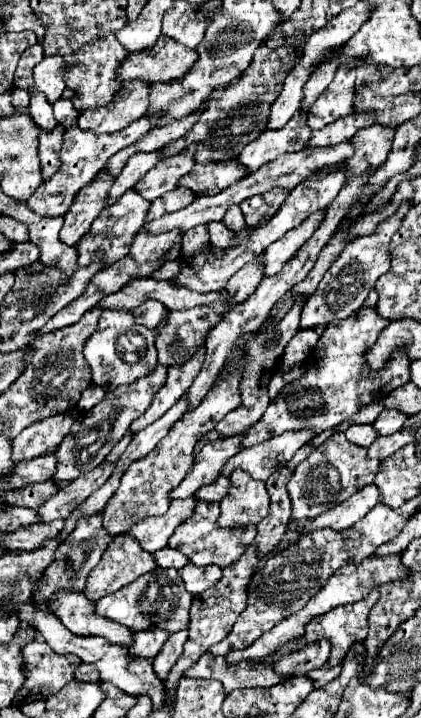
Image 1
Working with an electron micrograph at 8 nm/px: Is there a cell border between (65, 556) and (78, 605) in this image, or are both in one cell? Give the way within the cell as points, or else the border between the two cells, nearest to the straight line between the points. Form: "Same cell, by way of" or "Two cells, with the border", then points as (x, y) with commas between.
Two cells, with the border (51, 612), (51, 609), (48, 607), (48, 601), (55, 590), (67, 589), (76, 590), (77, 592), (83, 592)

